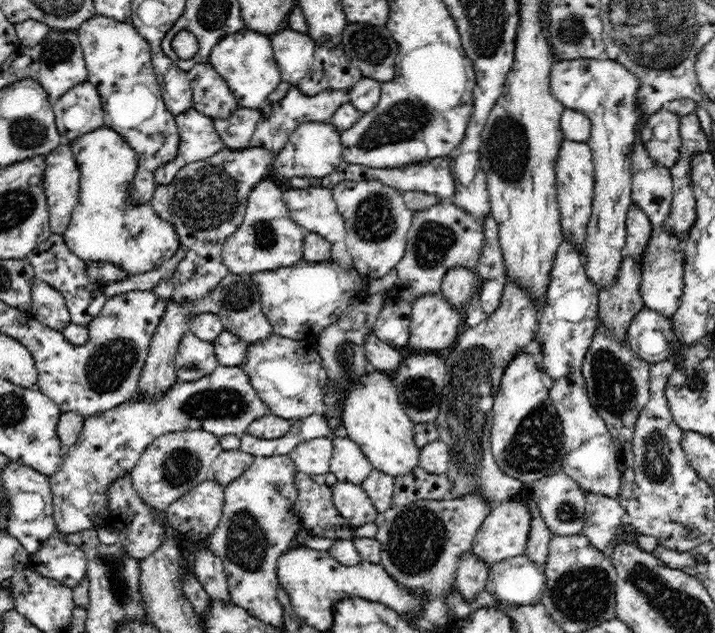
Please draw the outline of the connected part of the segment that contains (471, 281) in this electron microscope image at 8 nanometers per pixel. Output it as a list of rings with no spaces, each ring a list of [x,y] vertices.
[[[454,267],[442,277],[441,294],[447,302],[460,310],[468,306],[480,278],[473,269]]]

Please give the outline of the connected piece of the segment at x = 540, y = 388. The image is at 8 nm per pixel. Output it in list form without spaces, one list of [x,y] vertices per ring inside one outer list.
[[[531,347],[522,349],[508,363],[493,404],[490,448],[504,474],[531,483],[561,470],[567,457],[563,429],[549,397],[549,382],[536,364]]]

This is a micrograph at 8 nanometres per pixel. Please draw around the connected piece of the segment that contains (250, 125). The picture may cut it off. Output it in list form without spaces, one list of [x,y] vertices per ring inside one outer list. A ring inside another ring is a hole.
[[[236,108],[228,118],[214,120],[214,126],[228,149],[250,147],[250,138],[260,120],[259,109]]]

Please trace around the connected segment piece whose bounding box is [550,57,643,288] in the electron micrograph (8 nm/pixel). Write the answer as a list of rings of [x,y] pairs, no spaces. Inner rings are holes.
[[[610,58],[556,60],[550,70],[550,92],[566,109],[585,114],[591,122],[591,135],[585,142],[592,151],[595,186],[587,242],[583,255],[586,276],[598,288],[609,287],[616,280],[626,244],[626,218],[632,206],[631,156],[636,142],[638,122],[643,116],[638,108],[638,77],[622,63]]]

